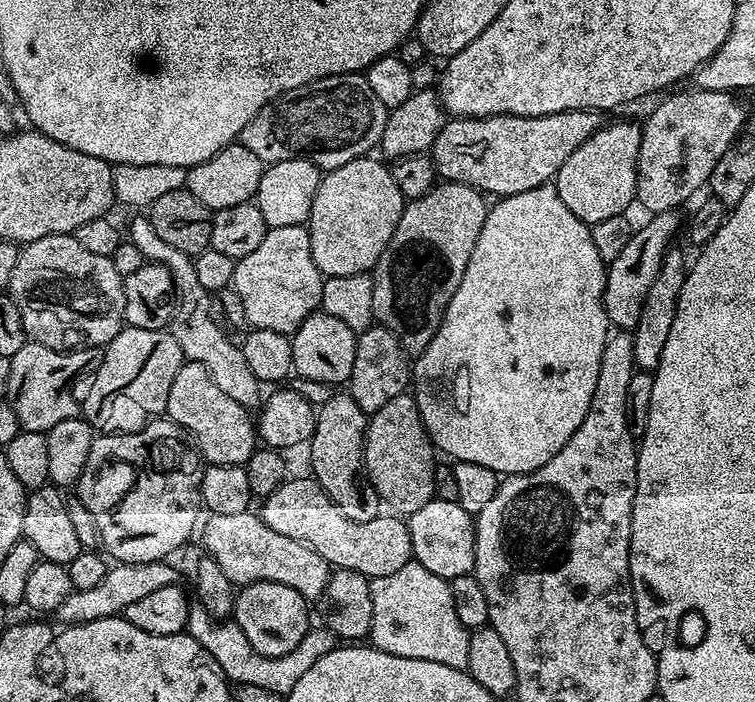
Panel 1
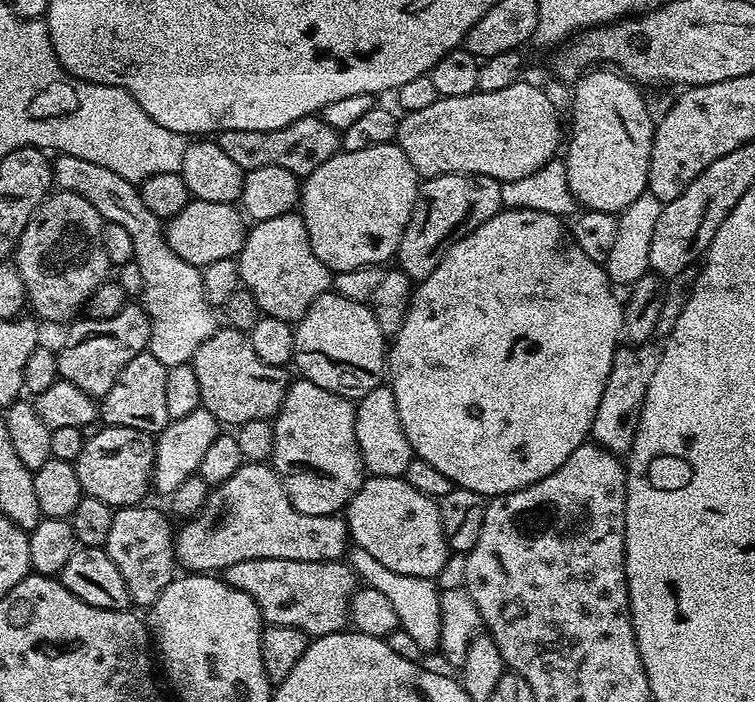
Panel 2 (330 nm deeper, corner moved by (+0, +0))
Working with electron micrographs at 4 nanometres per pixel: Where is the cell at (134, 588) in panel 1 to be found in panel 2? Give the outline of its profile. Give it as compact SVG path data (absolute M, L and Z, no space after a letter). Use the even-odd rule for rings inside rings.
M254 558L234 562L234 566L223 569L222 579L250 594L268 624L297 628L310 638L345 631L352 611L352 596L358 587L356 573L340 560L298 562L282 558Z

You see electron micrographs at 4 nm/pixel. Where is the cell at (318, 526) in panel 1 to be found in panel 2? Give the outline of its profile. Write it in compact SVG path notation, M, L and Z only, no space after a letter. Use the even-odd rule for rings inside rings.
M245 462L229 480L209 491L202 510L194 518L179 525L175 533L176 559L181 569L192 574L216 574L234 566L234 562L254 558L282 558L298 562L322 562L340 560L349 551L350 537L347 523L339 515L311 516L302 514L292 505L284 489L284 483L267 463Z

